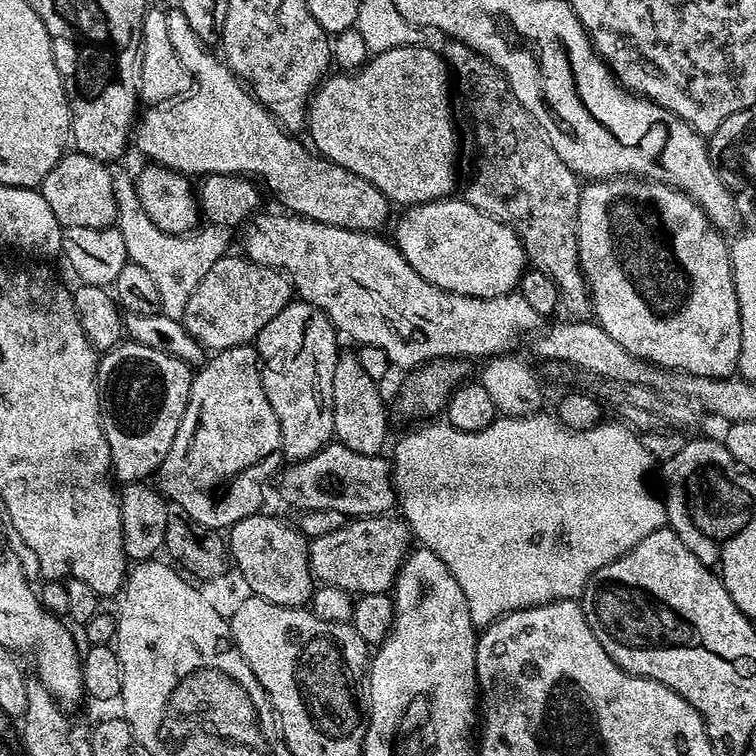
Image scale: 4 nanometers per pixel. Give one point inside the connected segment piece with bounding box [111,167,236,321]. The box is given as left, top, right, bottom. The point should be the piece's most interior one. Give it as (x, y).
(176, 263)

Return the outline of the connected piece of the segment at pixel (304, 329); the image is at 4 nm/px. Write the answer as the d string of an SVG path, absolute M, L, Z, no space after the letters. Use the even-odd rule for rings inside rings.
M289 302L256 336L254 347L262 365L264 393L280 423L280 446L285 461L310 458L333 439L332 381L325 373L324 376L320 373L316 355L319 352L335 353L336 336L338 330L327 314L313 304L303 302Z

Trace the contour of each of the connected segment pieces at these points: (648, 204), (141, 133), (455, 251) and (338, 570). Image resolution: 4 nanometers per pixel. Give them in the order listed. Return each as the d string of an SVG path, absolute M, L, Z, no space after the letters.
M613 176L611 178L601 178L585 183L580 190L580 205L578 206L578 230L576 237L578 238L578 248L580 250L580 269L584 271L584 278L588 285L588 294L592 301L591 315L594 317L595 323L602 326L602 330L606 330L606 334L610 334L610 338L614 338L614 342L618 342L618 346L622 346L626 350L630 350L630 354L641 357L653 362L659 362L663 367L681 372L689 372L695 376L715 376L717 378L728 378L737 371L740 363L740 347L742 346L742 322L740 321L740 298L736 294L736 278L734 275L734 256L728 253L728 244L716 232L709 215L696 203L692 197L687 196L685 192L678 188L671 188L668 184L661 184L659 180L651 178L637 178L631 176Z
M178 10L167 13L170 42L182 66L192 76L194 91L169 103L167 106L152 106L148 113L139 117L134 128L134 148L137 148L153 164L168 168L189 178L203 178L222 174L223 176L247 176L255 178L265 189L269 188L289 213L304 217L305 220L319 220L322 224L333 224L336 228L351 228L354 232L375 233L388 220L390 202L366 178L357 172L329 163L323 156L313 154L309 145L293 138L266 109L257 102L255 96L241 81L232 75L227 64L219 55L207 52L205 45L190 30L190 22Z
M445 198L431 200L428 204L414 204L403 209L396 220L394 243L400 253L414 266L426 282L438 286L447 292L457 292L478 298L505 296L519 285L521 276L526 271L524 247L510 226L490 218L482 210L470 206L463 198Z
M392 514L352 518L338 530L317 536L308 544L308 564L321 585L338 586L360 596L387 593L410 551L408 540L409 526L403 518Z

